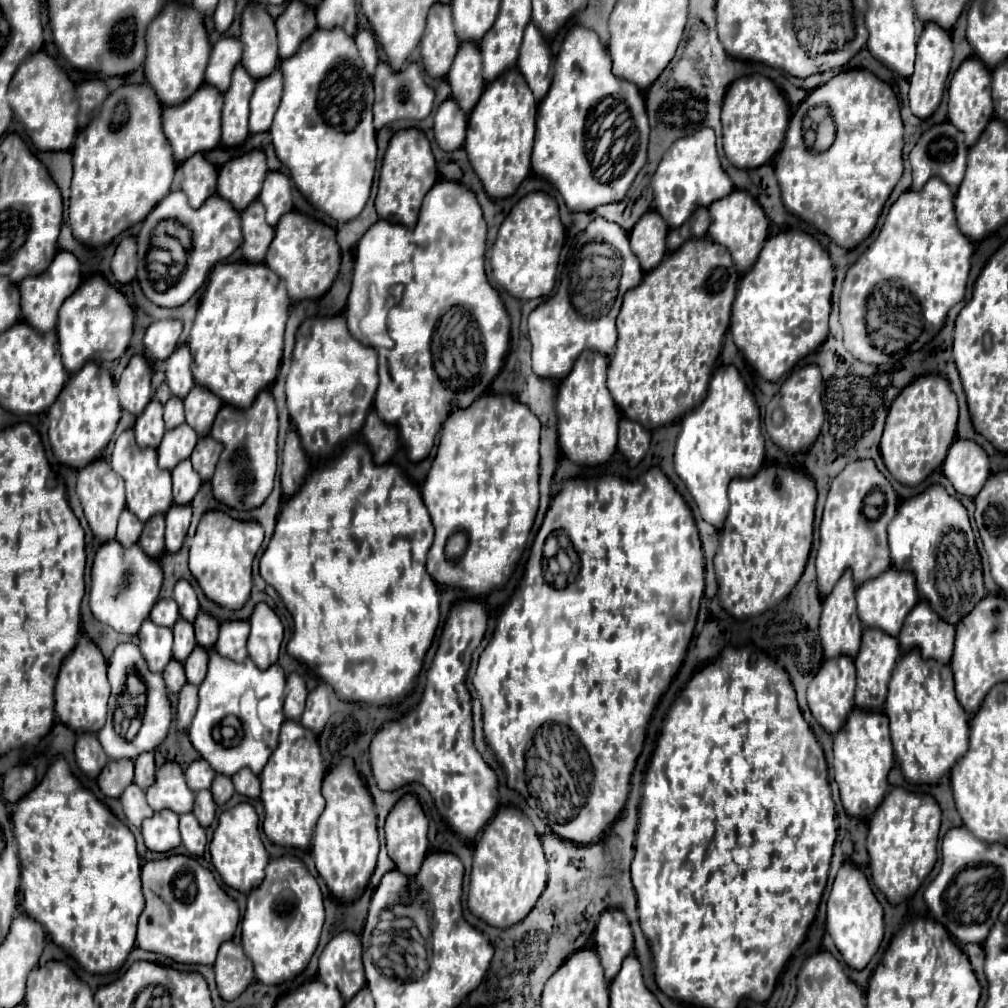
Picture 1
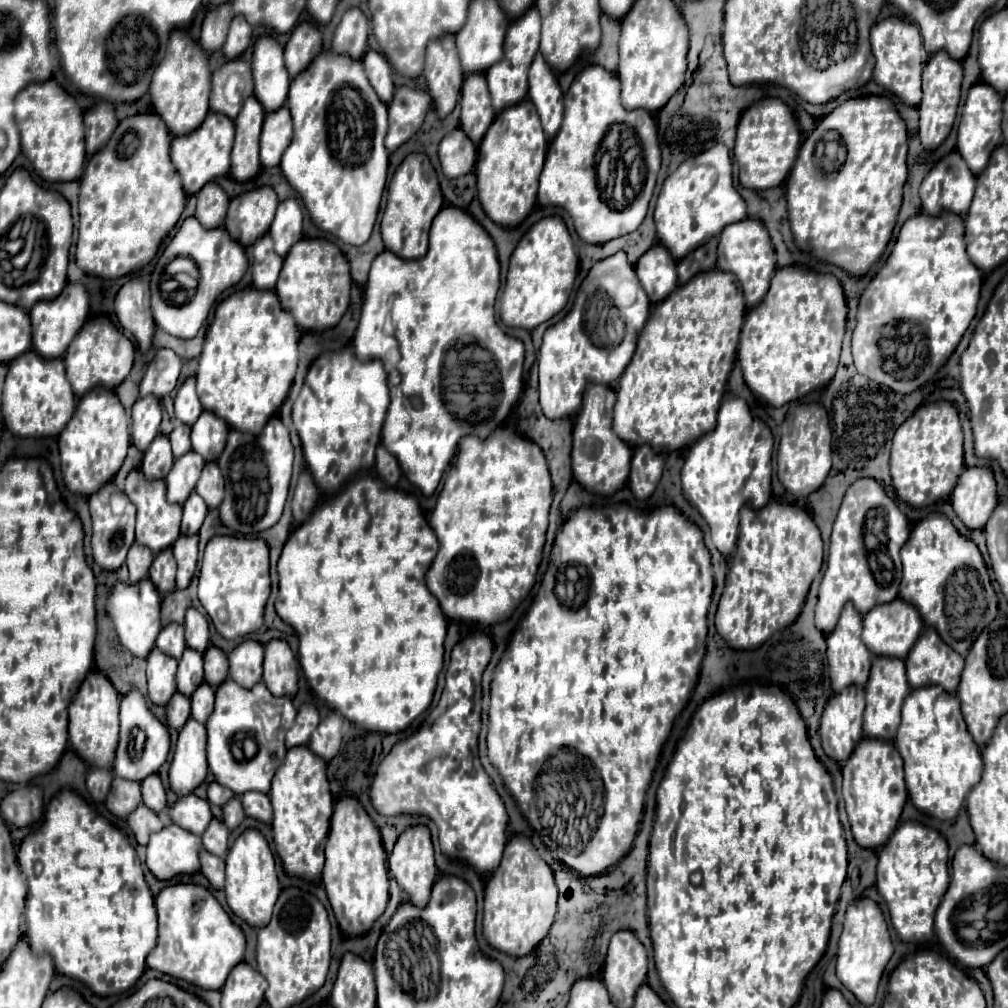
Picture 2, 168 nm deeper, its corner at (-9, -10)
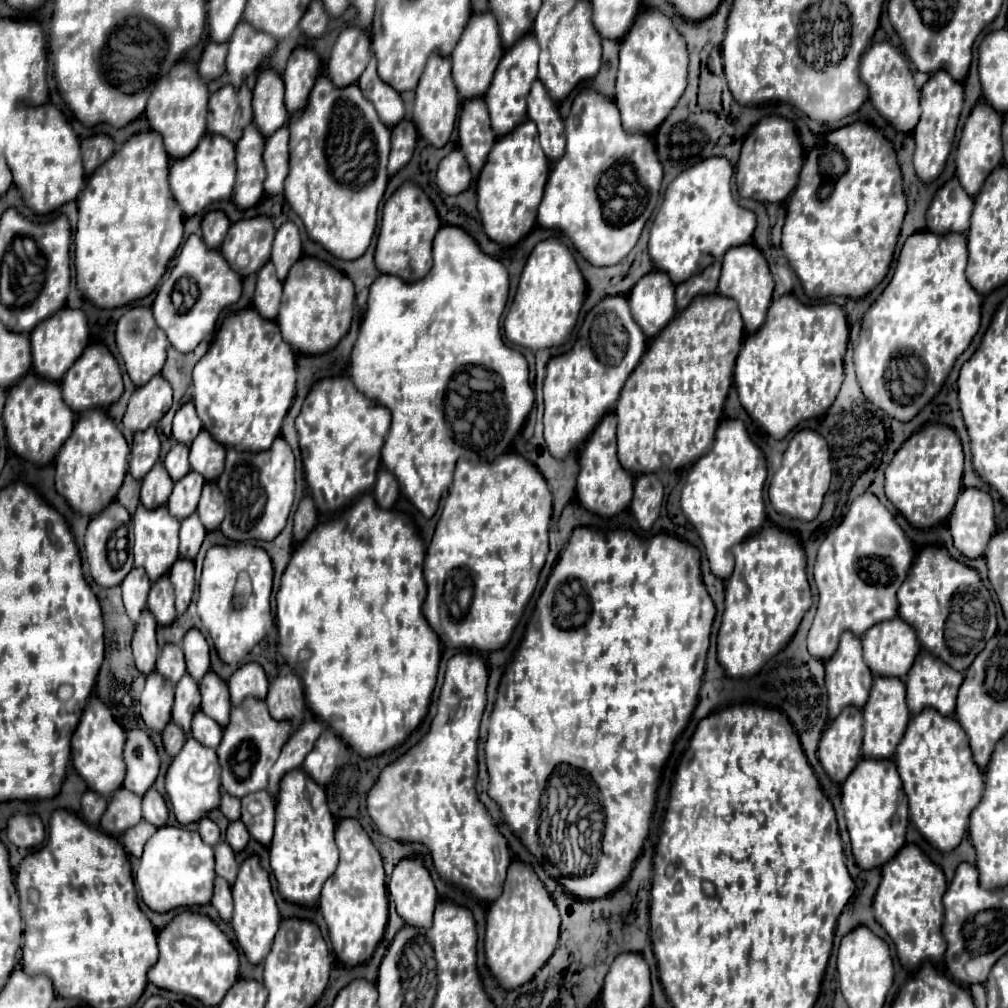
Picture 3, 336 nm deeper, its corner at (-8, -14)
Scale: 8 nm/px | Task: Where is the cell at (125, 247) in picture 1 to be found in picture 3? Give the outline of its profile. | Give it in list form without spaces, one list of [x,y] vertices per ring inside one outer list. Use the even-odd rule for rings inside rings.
[[[145,306],[127,308],[127,312],[117,322],[115,338],[117,338],[117,348],[119,348],[123,362],[125,362],[127,374],[131,376],[135,386],[145,384],[147,380],[151,380],[151,376],[161,372],[163,360],[165,360],[165,354],[169,348],[169,340],[167,340],[167,336],[163,336],[163,330],[157,328],[155,318],[151,314],[151,308],[145,308]]]

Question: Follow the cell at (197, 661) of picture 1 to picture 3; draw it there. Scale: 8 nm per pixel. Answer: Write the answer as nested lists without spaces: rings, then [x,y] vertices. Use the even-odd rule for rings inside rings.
[[[197,710],[191,720],[191,736],[195,736],[195,740],[199,740],[201,744],[207,744],[209,748],[217,748],[223,736],[223,728],[203,710]]]

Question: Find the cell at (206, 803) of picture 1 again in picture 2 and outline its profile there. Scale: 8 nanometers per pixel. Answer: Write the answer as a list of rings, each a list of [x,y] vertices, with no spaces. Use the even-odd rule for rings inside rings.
[[[216,818],[210,822],[210,826],[206,828],[206,832],[202,834],[204,840],[204,848],[208,852],[212,852],[214,856],[226,858],[228,854],[228,828],[224,826],[224,822],[218,822]]]

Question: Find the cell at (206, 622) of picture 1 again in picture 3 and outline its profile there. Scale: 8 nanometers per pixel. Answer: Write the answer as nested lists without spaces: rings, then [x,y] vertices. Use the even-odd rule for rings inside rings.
[[[209,670],[203,676],[203,680],[199,682],[199,690],[201,690],[201,698],[203,698],[201,700],[203,712],[207,712],[207,716],[211,716],[221,726],[227,724],[227,716],[231,710],[227,682],[221,680],[213,670]]]

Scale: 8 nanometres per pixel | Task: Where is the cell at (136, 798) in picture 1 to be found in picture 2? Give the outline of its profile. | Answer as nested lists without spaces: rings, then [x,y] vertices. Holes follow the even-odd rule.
[[[140,804],[140,806],[128,816],[126,822],[128,822],[128,826],[130,826],[130,830],[132,830],[136,842],[142,844],[142,846],[148,844],[148,836],[150,836],[152,832],[162,830],[162,822],[160,822],[158,814],[152,812],[150,808],[146,808],[144,804]]]

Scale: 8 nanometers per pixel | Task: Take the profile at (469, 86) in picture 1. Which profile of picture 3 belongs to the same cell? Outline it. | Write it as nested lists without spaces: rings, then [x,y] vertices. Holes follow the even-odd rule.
[[[483,98],[465,100],[459,116],[459,148],[467,156],[473,176],[479,174],[491,144],[495,142],[495,132],[489,122],[487,104]]]

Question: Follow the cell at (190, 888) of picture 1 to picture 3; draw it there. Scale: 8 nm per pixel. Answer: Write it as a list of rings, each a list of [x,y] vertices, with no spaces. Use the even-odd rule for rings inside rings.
[[[183,910],[157,932],[159,960],[149,968],[149,980],[171,992],[187,994],[205,1006],[217,1006],[239,978],[239,952],[227,934],[207,914]]]

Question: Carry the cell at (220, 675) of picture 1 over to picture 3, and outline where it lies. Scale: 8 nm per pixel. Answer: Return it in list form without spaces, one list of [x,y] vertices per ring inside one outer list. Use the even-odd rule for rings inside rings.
[[[247,698],[243,704],[231,708],[231,720],[223,728],[223,740],[217,746],[217,756],[221,764],[221,786],[231,796],[243,798],[249,792],[267,790],[269,770],[279,756],[281,746],[291,736],[293,724],[289,720],[273,720],[267,712],[265,700]]]

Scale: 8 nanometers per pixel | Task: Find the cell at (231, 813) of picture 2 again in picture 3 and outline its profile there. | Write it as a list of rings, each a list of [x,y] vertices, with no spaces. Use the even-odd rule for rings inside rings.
[[[233,820],[233,822],[229,824],[229,828],[227,828],[225,840],[227,840],[227,844],[229,844],[235,852],[241,852],[241,850],[247,846],[247,842],[249,842],[249,832],[247,832],[245,824],[243,824],[241,820]]]

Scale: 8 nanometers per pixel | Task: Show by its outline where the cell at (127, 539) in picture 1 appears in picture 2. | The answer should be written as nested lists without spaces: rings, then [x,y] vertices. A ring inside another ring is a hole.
[[[134,544],[130,548],[128,558],[126,558],[126,566],[130,570],[130,584],[138,584],[140,580],[144,580],[148,576],[152,560],[154,560],[154,554],[148,552],[148,548],[138,546],[138,544]]]

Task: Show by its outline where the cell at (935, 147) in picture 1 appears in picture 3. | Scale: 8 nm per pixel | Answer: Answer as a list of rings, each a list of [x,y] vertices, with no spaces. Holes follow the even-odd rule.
[[[957,176],[945,182],[933,196],[927,210],[927,228],[937,234],[967,232],[973,198],[965,192]]]

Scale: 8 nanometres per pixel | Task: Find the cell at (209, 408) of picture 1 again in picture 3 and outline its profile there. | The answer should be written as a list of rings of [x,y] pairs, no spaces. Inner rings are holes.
[[[205,428],[197,434],[189,454],[191,470],[203,474],[205,480],[217,480],[225,464],[225,446],[219,444]]]

